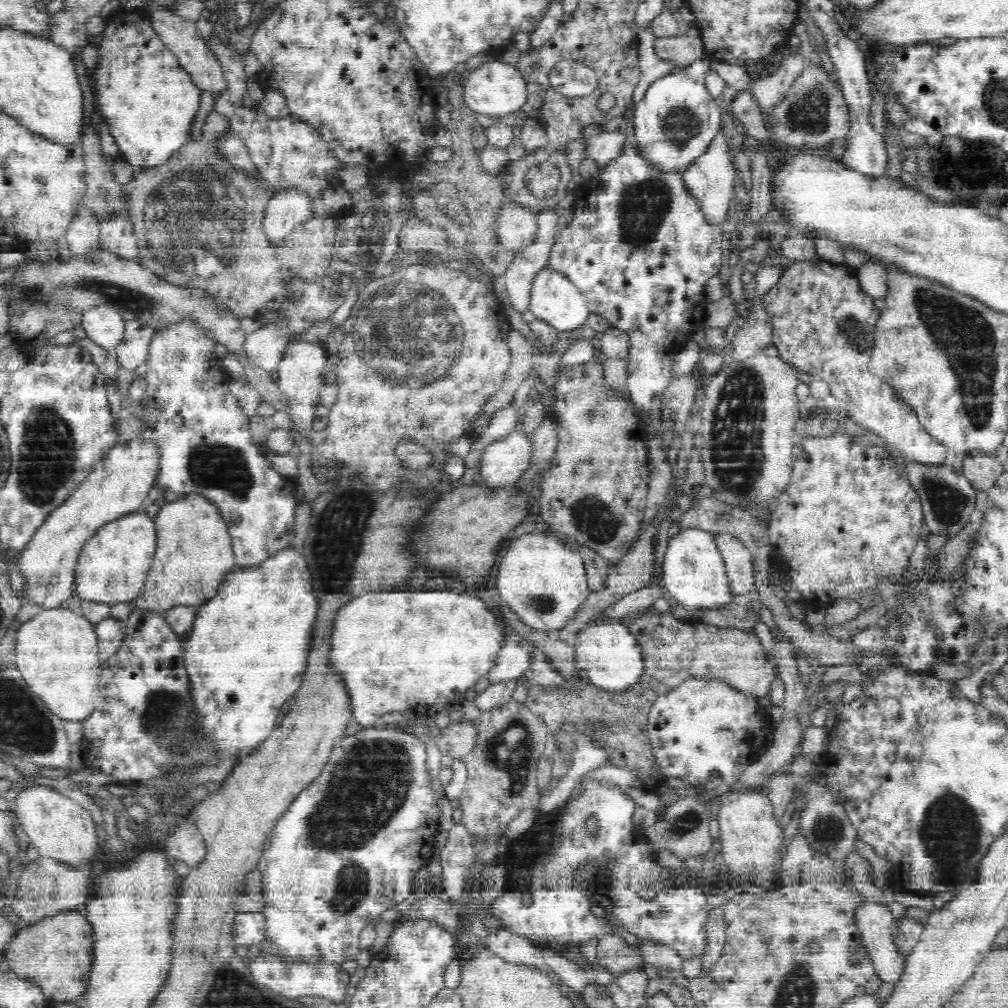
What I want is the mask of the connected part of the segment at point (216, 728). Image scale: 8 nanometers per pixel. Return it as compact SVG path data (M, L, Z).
M286 546L286 548L278 549L276 552L272 552L270 556L266 557L266 560L263 560L260 564L256 564L250 567L236 568L234 571L228 573L225 578L225 582L222 583L221 590L222 592L218 592L218 596L216 596L214 600L210 599L208 602L206 602L206 604L203 604L198 608L199 614L198 617L196 617L194 628L187 636L187 638L183 638L183 642L185 644L185 663L188 665L189 675L192 676L193 695L198 696L198 698L196 698L196 701L198 702L198 709L201 709L202 713L204 713L206 716L206 729L209 730L209 732L212 733L214 737L218 738L218 741L222 742L222 756L217 756L216 760L224 756L246 756L246 754L250 752L250 748L254 749L258 742L264 740L264 738L267 738L273 732L273 725L276 722L277 716L279 715L279 709L286 702L286 700L291 698L292 694L294 694L299 689L298 686L300 686L304 680L307 666L306 660L308 660L308 652L310 652L310 642L312 642L312 630L314 623L317 622L316 614L318 614L318 604L320 604L320 600L318 600L317 593L313 587L313 576L310 572L306 559L303 557L300 551L292 549L288 546Z

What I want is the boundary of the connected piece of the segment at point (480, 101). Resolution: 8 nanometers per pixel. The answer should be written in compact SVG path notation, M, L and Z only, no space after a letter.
M489 61L470 72L464 87L465 103L478 114L487 114L492 118L500 118L516 110L521 110L526 104L528 91L527 80L515 65L500 61Z

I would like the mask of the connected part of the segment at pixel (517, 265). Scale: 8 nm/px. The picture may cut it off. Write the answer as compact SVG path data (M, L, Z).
M554 208L537 212L538 238L532 246L520 251L520 256L510 264L505 273L505 285L508 297L516 312L529 310L531 290L536 275L547 268L550 250L554 243L557 215Z

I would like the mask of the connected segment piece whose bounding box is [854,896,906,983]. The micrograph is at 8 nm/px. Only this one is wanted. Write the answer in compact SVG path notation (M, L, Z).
M860 896L860 900L854 904L854 918L859 928L860 940L865 941L869 948L875 974L883 982L897 982L905 969L906 956L897 950L895 936L897 934L897 920L890 911L888 903L872 902Z

